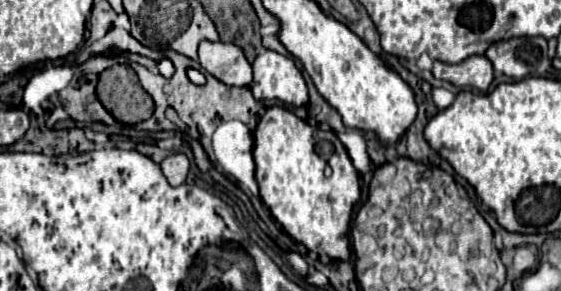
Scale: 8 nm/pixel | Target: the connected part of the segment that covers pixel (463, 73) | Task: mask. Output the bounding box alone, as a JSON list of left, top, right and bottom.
[433,56,493,92]

